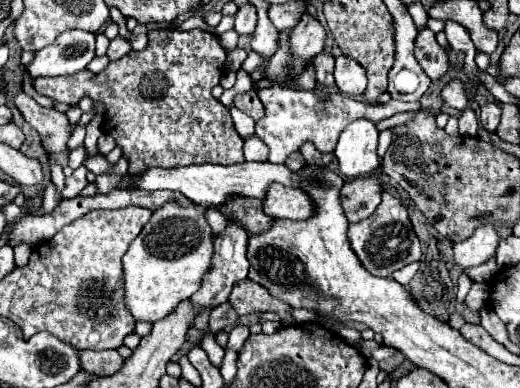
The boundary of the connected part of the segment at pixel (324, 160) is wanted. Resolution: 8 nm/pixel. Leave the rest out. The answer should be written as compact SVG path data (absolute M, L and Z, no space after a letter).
M306 142L306 144L300 148L300 152L308 165L327 167L335 158L333 152L327 154L321 153L313 144L310 144L310 142Z

